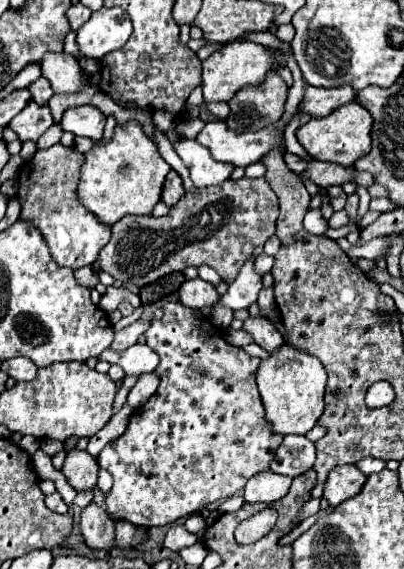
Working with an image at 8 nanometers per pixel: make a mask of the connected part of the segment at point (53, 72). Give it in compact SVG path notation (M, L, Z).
M46 51L42 57L42 77L46 77L56 93L74 93L82 87L78 59L70 53Z

